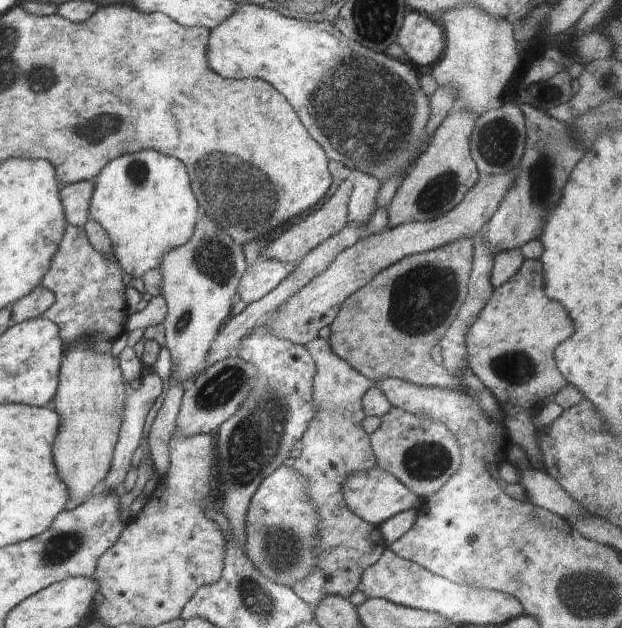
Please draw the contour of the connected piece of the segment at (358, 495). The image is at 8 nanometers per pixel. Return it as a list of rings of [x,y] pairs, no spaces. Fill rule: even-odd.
[[[379,467],[349,476],[342,487],[342,494],[345,503],[356,516],[378,527],[385,520],[397,515],[397,513],[411,508],[414,509],[414,505],[419,500],[424,501],[424,499],[416,496],[408,487],[405,487],[396,477],[393,477],[389,472]]]

